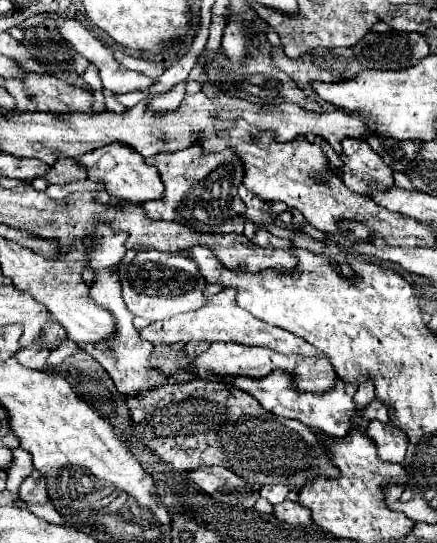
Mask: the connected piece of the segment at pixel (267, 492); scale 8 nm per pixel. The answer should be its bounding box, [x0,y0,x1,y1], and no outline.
[260,484,290,504]

